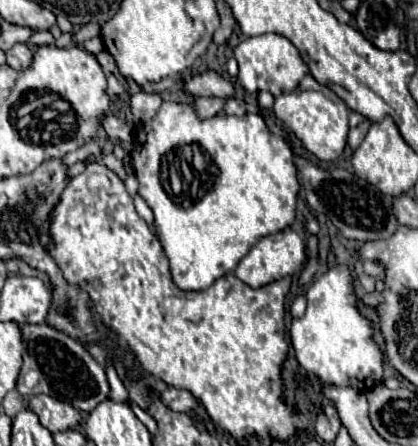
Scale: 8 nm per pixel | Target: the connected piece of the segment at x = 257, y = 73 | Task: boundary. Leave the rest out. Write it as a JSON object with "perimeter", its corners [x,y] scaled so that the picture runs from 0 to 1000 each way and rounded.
{"perimeter":[[[656,74],[584,87],[565,105],[560,128],[574,150],[574,164],[569,164],[574,191],[589,204],[646,204],[656,217],[703,204],[708,186],[718,186],[718,177],[742,164],[727,132],[718,132],[718,114],[708,114],[708,105],[684,83],[656,78]]]}

